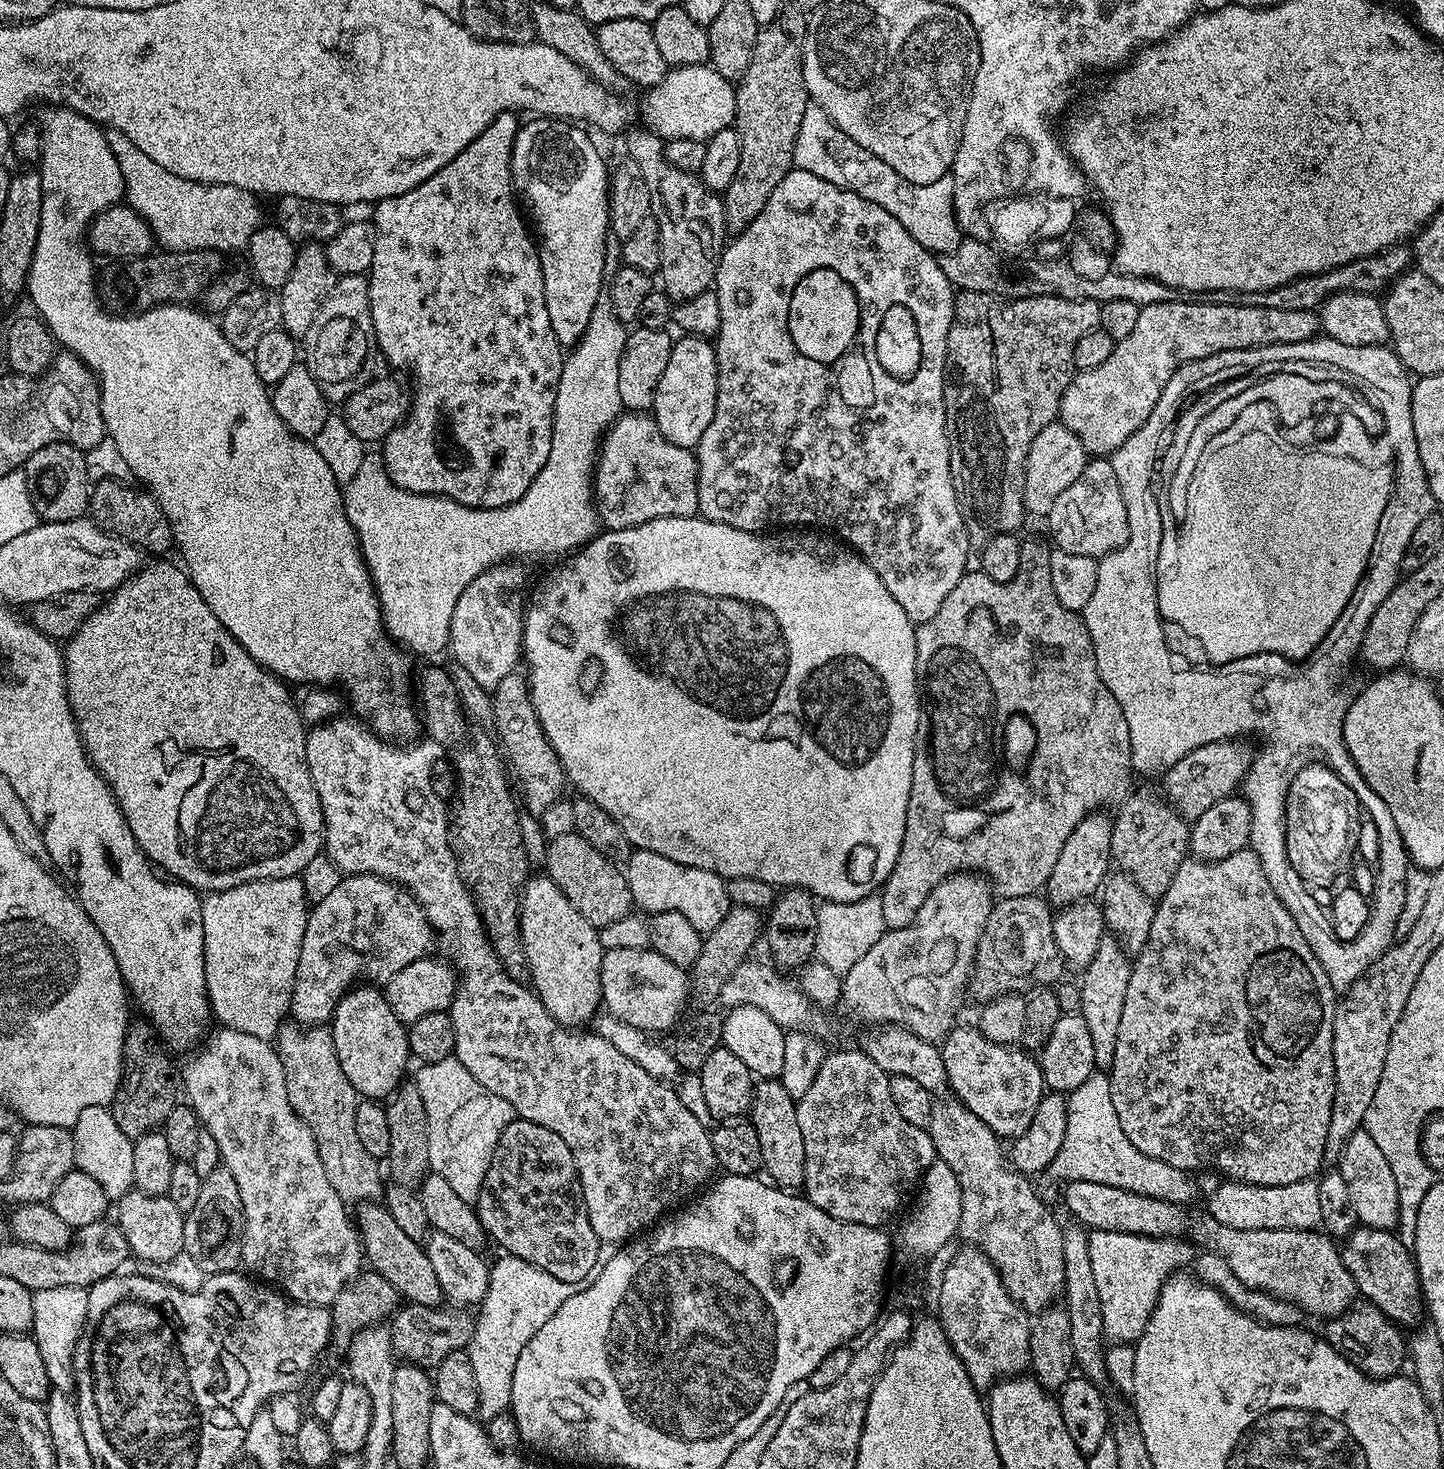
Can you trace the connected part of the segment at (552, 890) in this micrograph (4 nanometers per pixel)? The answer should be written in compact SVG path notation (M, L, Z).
M540 874L528 880L521 894L520 930L532 975L531 987L542 1006L559 1024L591 1025L602 1008L602 958L606 951L597 928L574 910L570 898L548 875Z

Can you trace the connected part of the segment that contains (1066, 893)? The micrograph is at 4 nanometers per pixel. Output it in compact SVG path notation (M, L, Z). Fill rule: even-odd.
M1097 810L1082 818L1078 826L1074 826L1074 834L1066 838L1066 846L1062 846L1062 854L1058 854L1058 862L1054 862L1054 870L1046 885L1046 899L1049 904L1053 906L1076 904L1079 900L1095 897L1101 891L1109 875L1112 860L1110 850L1112 822L1111 815Z

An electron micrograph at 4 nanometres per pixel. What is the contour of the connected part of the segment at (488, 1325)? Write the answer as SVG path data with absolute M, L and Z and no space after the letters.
M501 1255L497 1264L493 1263L488 1270L488 1290L478 1305L474 1316L472 1340L466 1349L470 1366L474 1366L474 1380L478 1382L477 1417L485 1421L496 1415L508 1412L512 1402L512 1383L514 1366L518 1366L518 1354L526 1350L526 1342L554 1318L554 1313L566 1298L577 1290L577 1285L562 1282L538 1266L530 1266L517 1256Z

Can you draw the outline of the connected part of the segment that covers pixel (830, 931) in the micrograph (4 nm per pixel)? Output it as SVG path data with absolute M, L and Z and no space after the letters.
M873 894L858 902L821 903L816 909L818 930L816 931L815 959L820 960L831 970L841 974L848 972L858 958L863 958L872 949L874 942L882 938L886 931L886 918L882 918L882 902L879 895Z

